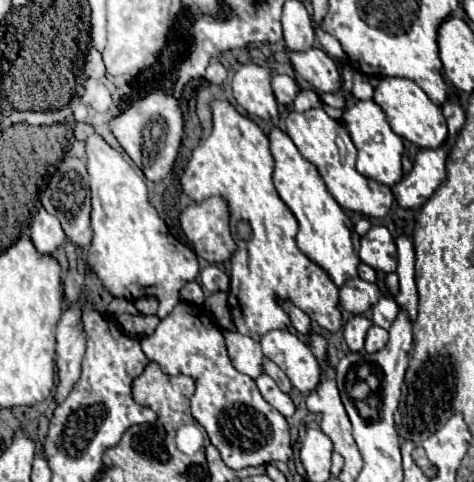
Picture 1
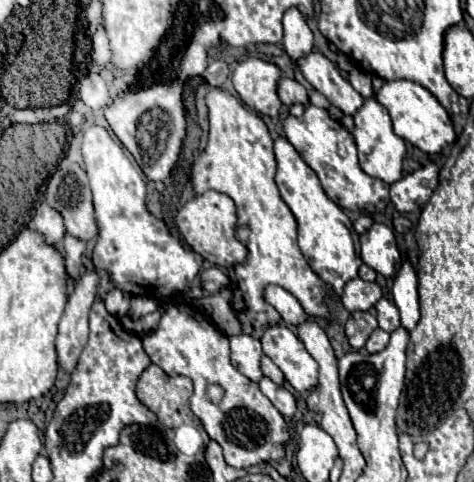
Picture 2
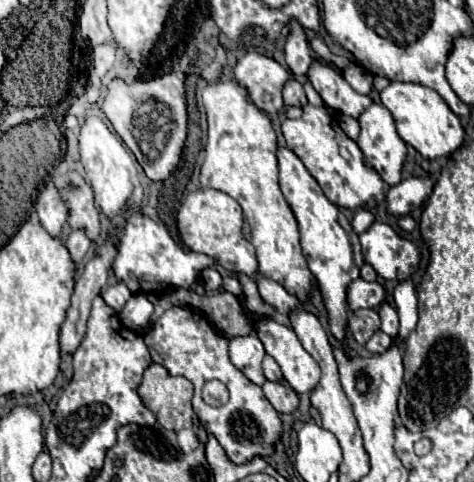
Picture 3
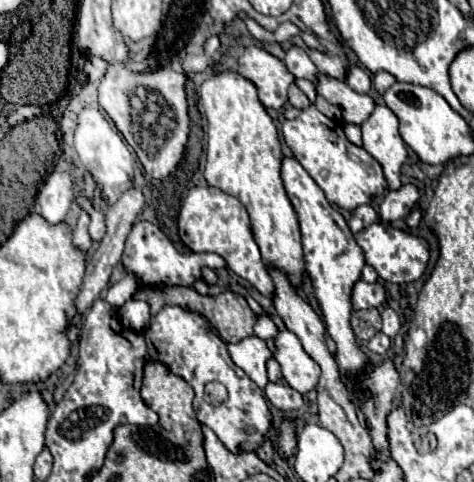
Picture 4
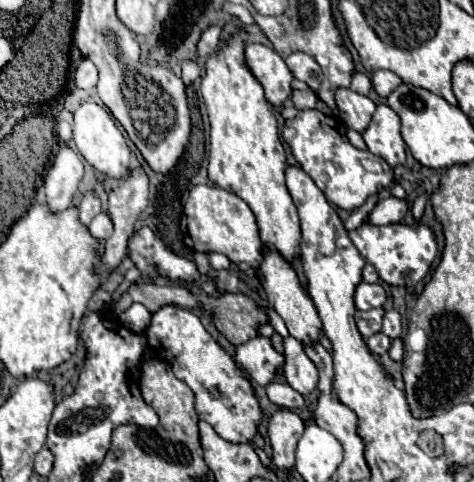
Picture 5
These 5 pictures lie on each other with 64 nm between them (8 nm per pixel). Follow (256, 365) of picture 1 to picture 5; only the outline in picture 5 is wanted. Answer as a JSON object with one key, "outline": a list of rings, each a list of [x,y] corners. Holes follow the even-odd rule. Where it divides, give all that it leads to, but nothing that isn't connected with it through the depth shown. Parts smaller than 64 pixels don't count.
{"outline":[[[256,336],[234,350],[234,360],[250,374],[250,378],[266,386],[268,382],[274,380],[274,370],[284,364],[284,356],[278,354],[268,338]]]}

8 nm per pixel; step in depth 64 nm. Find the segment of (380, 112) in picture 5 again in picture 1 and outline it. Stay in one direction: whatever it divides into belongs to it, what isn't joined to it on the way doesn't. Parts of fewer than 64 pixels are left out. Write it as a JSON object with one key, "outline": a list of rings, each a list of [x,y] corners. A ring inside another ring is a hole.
{"outline":[[[364,100],[364,102],[354,102],[350,108],[344,110],[342,114],[342,122],[358,150],[358,162],[356,162],[356,170],[370,178],[370,180],[376,180],[384,186],[394,186],[400,182],[402,178],[402,150],[404,150],[404,144],[402,144],[402,138],[396,136],[386,120],[386,114],[382,112],[382,108],[374,102],[374,100]]]}

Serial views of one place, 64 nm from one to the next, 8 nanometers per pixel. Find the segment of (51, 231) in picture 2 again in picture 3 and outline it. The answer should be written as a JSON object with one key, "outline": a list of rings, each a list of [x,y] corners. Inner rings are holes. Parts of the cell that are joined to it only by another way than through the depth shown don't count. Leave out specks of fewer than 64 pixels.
{"outline":[[[48,184],[36,200],[36,214],[40,224],[44,226],[44,230],[58,238],[62,234],[62,226],[66,224],[66,208],[64,202],[60,200],[60,194],[56,192],[56,188],[52,184]]]}

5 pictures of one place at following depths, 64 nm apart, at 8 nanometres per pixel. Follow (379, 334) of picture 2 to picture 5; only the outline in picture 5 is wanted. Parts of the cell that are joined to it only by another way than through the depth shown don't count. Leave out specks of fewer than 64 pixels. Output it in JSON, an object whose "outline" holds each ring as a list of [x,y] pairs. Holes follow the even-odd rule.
{"outline":[[[378,332],[378,334],[374,334],[374,336],[370,336],[368,340],[366,340],[366,344],[368,344],[368,348],[370,348],[370,352],[374,352],[374,354],[386,354],[388,352],[388,348],[390,348],[390,338],[388,336],[384,336],[382,332]]]}

